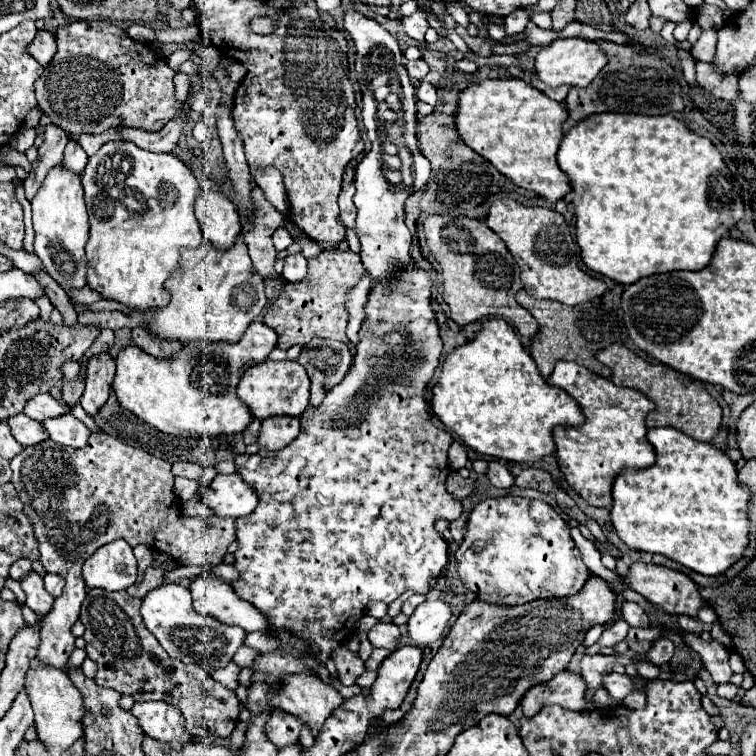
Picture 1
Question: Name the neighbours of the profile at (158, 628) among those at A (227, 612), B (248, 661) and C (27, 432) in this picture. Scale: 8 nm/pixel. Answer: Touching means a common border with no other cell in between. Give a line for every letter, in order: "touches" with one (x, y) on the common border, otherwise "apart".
A: touches (213, 616)
B: touches (236, 651)
C: apart

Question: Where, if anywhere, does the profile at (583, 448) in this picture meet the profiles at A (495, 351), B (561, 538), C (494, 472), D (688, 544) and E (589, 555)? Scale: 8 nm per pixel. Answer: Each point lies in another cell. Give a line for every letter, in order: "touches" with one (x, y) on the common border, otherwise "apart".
A: touches (565, 425)
B: apart
C: apart
D: touches (633, 467)
E: apart

